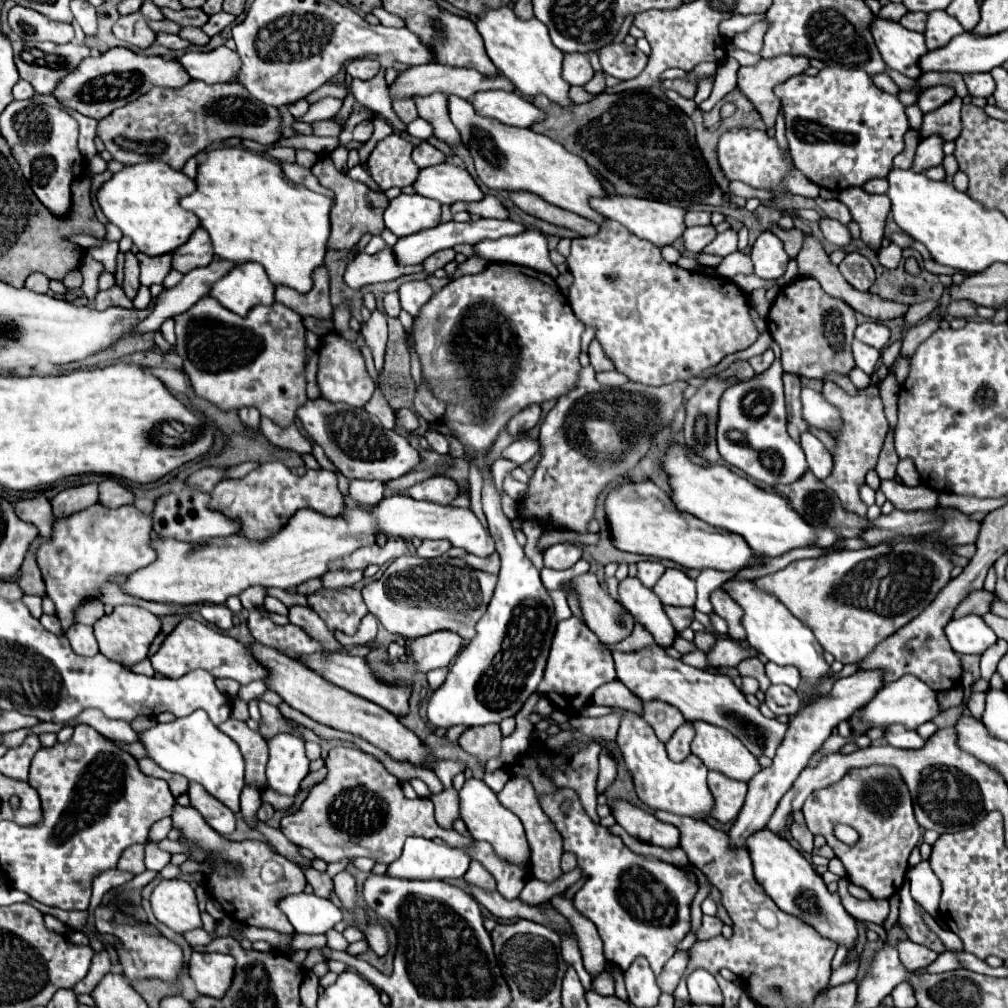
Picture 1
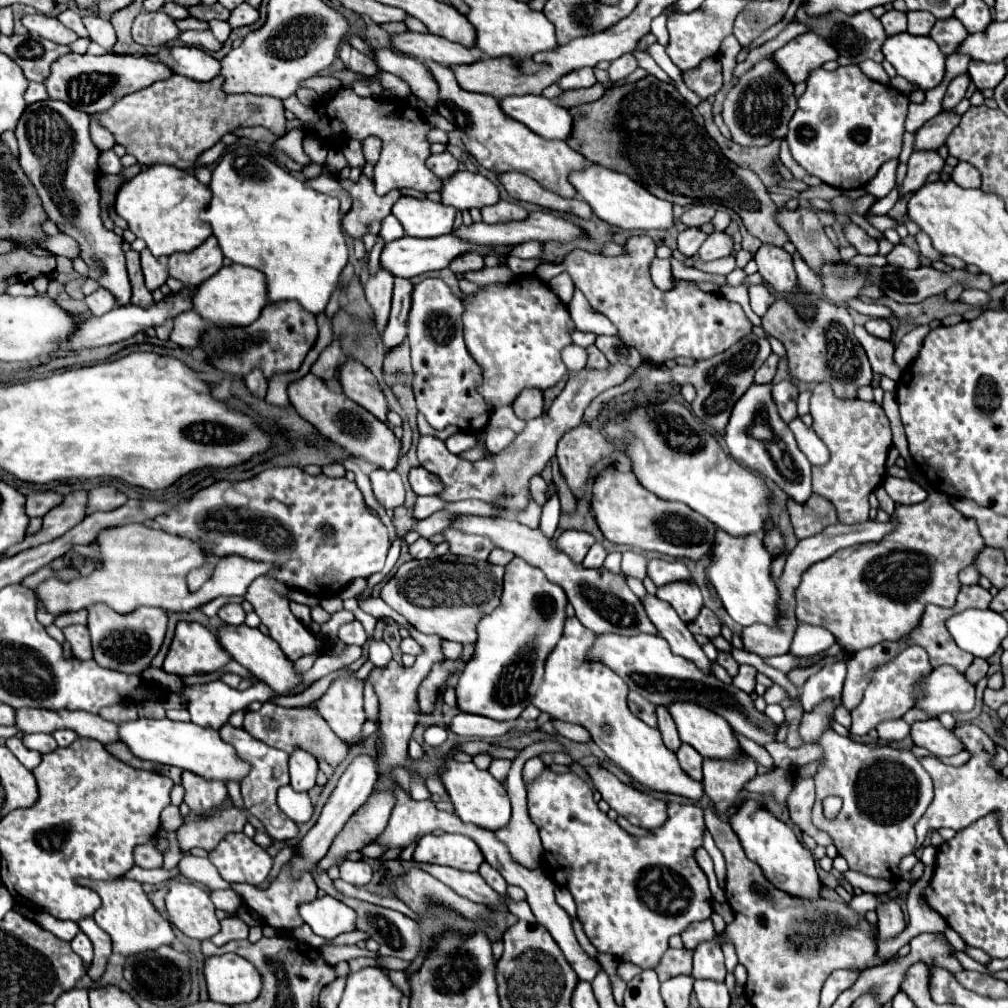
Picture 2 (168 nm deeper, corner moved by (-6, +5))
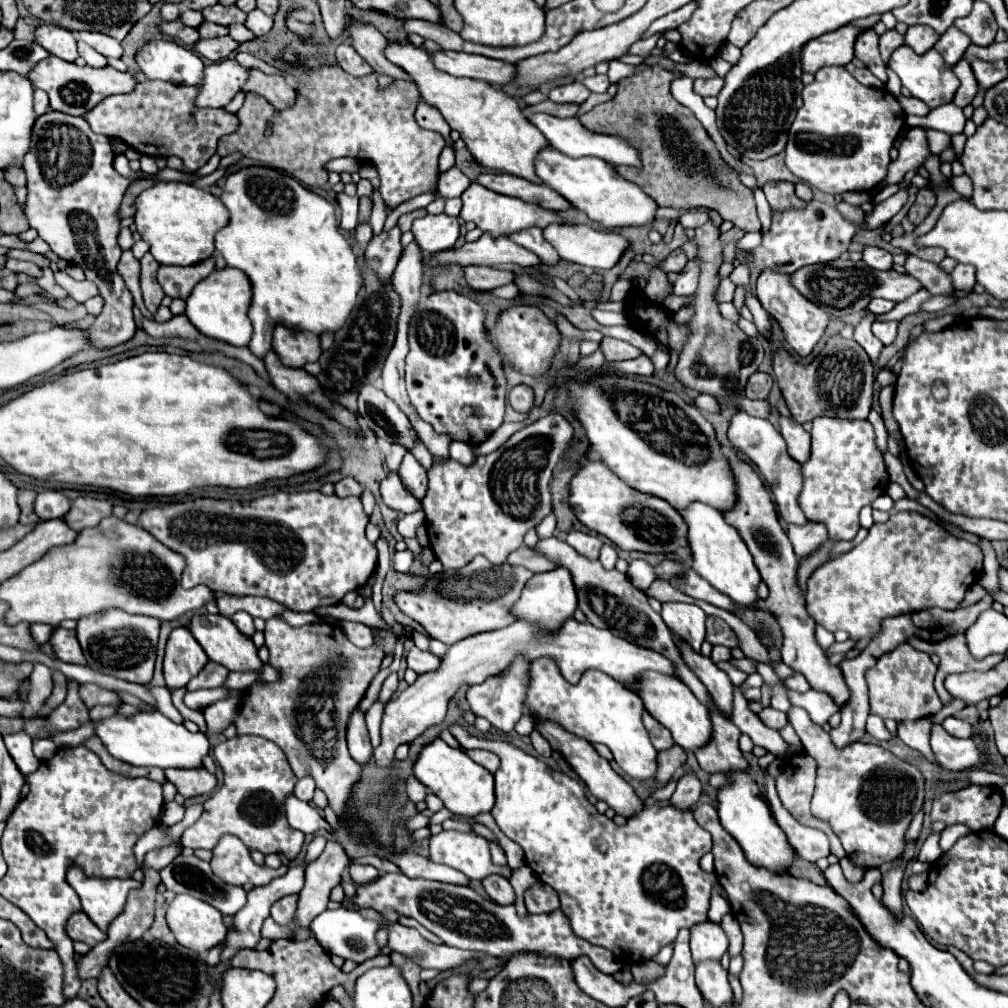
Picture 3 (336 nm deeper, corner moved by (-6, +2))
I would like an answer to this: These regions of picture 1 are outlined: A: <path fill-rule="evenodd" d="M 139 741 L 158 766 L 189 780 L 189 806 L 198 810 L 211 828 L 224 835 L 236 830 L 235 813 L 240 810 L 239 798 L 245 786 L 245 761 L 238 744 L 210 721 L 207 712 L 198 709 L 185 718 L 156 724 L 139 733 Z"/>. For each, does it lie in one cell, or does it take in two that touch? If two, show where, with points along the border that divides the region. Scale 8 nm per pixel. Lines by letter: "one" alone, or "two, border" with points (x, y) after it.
A: two, border (189, 782), (196, 781), (235, 812)

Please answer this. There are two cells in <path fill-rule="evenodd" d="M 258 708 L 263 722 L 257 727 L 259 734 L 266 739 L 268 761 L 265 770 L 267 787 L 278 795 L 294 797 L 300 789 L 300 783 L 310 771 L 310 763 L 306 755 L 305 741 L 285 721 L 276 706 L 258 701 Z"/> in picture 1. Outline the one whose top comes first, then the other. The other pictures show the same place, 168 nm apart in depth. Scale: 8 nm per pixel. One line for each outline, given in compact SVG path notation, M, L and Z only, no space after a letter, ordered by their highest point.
M258 701L258 708L263 722L257 729L264 739L275 736L278 733L293 733L297 735L297 732L285 721L276 706L267 704L265 701Z
M278 733L267 737L267 787L278 795L294 797L310 771L305 741L300 735Z

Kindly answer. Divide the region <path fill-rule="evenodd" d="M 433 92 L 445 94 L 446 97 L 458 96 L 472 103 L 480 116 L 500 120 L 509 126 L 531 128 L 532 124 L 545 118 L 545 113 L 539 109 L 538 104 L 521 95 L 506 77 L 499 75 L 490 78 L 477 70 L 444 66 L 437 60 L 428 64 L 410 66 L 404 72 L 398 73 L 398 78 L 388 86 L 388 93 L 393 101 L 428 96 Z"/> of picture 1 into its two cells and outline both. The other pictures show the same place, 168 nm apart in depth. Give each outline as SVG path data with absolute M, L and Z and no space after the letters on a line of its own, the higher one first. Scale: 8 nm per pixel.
M437 60L428 64L410 66L404 72L398 73L398 78L388 86L388 93L393 101L428 96L433 92L445 94L446 97L458 96L458 98L469 101L476 93L485 90L506 90L513 92L516 89L510 80L502 75L490 78L482 75L481 72L477 72L477 70L444 66L439 64Z
M485 90L476 93L469 102L480 116L500 120L509 126L531 128L545 118L538 104L517 90Z

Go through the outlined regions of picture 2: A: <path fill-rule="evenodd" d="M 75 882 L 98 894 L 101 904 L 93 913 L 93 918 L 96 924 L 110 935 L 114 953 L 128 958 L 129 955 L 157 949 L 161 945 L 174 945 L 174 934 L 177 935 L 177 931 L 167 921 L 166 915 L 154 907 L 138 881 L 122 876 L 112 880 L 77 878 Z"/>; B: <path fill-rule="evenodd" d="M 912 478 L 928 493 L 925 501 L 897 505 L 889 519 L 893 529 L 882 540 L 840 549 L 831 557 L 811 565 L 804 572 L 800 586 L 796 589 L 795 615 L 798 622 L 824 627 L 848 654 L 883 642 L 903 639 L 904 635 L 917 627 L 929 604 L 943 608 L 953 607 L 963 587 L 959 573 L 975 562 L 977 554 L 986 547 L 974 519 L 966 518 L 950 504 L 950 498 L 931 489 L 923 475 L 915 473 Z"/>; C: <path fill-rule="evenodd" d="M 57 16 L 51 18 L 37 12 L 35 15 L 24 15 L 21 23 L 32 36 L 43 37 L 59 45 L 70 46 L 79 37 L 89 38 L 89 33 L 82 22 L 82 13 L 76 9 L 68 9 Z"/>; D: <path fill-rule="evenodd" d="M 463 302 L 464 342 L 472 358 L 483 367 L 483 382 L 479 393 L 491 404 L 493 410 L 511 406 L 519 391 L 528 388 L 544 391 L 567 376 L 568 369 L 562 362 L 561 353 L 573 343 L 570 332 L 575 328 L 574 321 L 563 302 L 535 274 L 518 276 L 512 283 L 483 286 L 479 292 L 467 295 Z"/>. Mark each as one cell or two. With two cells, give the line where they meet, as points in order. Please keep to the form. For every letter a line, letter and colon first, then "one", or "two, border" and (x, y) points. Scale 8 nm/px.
A: one
B: one
C: two, border (57, 17), (67, 27), (78, 37)
D: one

